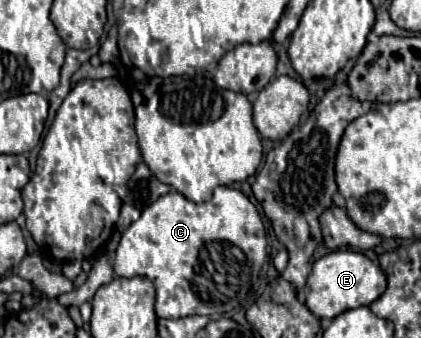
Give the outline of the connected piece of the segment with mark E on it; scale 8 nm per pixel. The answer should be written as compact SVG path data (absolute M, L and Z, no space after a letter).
M337 250L313 264L305 286L305 304L317 318L335 318L345 310L369 306L385 292L385 286L385 274L365 254L353 250Z

